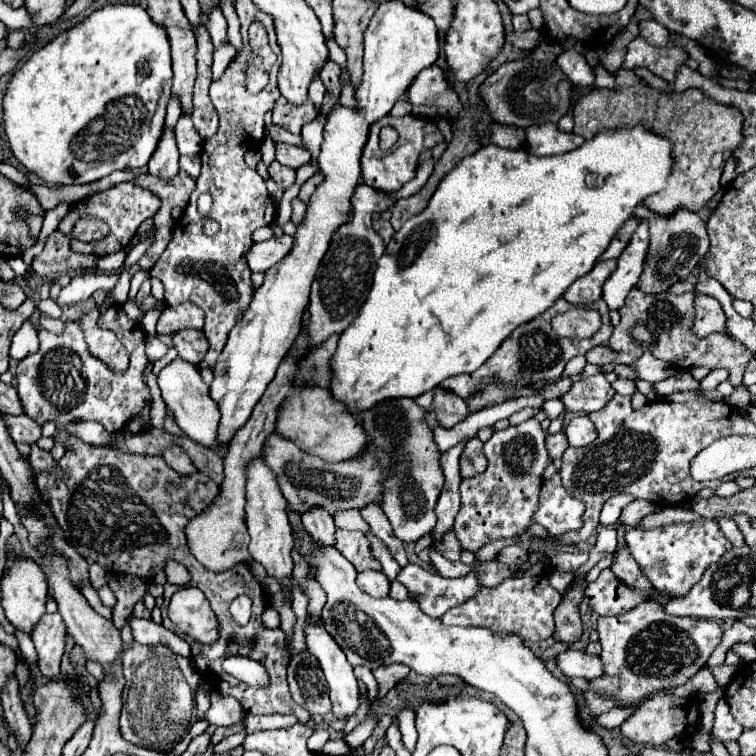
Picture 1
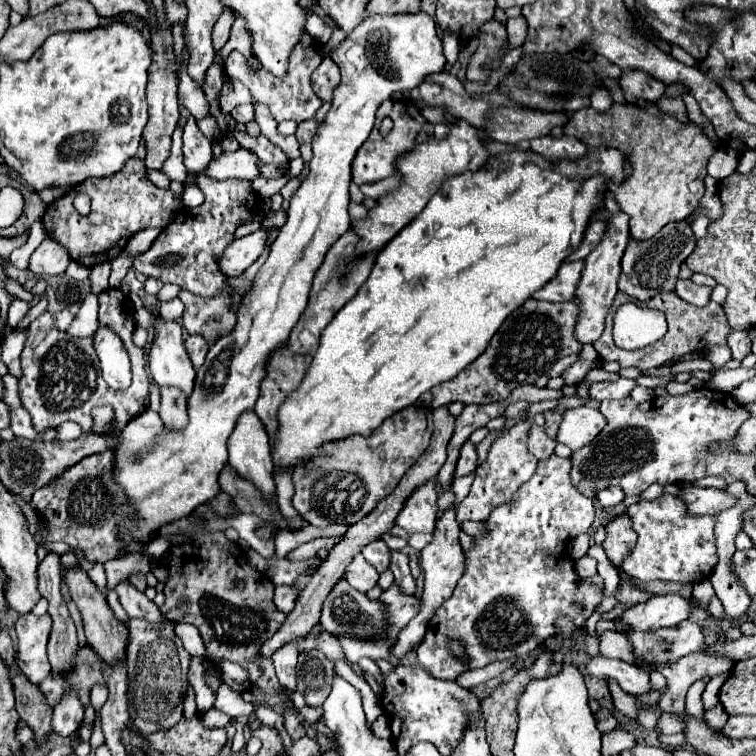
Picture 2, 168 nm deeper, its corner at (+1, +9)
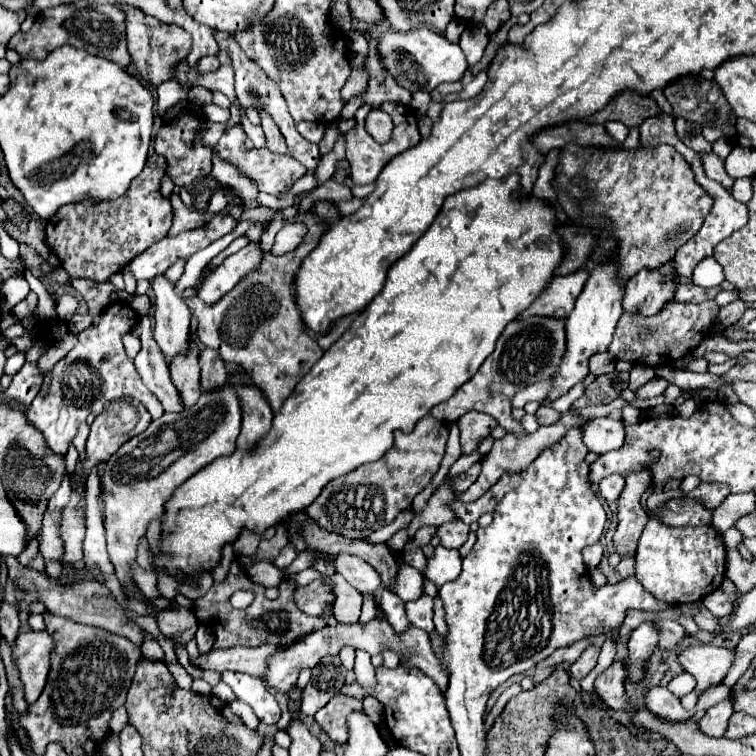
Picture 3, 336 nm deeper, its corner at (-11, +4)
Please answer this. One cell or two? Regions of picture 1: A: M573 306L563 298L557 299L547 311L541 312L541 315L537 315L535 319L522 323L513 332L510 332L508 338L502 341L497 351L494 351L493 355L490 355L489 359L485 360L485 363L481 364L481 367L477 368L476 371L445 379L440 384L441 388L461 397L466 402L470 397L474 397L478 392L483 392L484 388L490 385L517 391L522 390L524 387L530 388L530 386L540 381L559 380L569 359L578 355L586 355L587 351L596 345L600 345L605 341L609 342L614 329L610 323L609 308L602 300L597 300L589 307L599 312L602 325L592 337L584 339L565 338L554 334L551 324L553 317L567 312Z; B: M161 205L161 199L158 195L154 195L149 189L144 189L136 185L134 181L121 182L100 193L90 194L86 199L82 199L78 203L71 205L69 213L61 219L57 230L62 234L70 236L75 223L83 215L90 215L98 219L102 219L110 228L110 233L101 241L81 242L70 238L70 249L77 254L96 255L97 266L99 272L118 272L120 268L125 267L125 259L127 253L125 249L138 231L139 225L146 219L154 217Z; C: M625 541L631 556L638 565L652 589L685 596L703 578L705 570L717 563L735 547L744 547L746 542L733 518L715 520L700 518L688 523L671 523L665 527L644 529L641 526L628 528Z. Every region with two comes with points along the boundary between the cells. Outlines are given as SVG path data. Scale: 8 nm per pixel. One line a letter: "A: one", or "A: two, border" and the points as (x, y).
A: one
B: two, border (124, 249), (121, 248), (116, 252), (104, 254), (97, 258)
C: two, border (718, 520), (718, 527), (733, 545)

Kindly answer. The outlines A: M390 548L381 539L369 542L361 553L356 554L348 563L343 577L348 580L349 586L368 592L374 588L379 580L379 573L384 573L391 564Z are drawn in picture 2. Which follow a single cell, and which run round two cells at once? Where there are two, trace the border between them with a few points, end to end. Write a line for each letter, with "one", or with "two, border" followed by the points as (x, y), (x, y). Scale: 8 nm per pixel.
A: two, border (361, 553), (369, 563), (378, 573)

